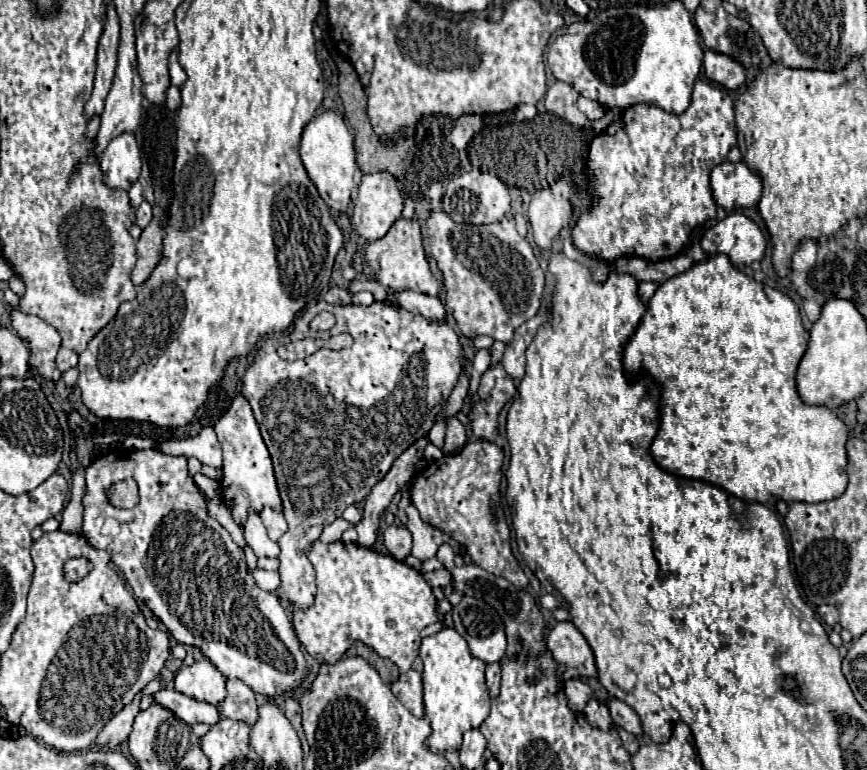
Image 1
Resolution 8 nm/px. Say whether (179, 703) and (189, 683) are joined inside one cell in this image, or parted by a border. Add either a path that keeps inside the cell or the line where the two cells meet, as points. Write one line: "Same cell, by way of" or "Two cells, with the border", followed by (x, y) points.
Two cells, with the border (172, 685), (181, 694), (191, 696), (195, 700), (218, 705)

